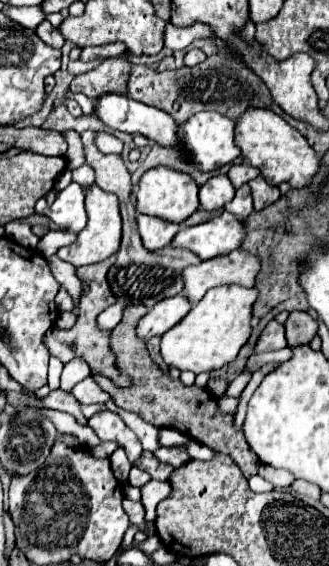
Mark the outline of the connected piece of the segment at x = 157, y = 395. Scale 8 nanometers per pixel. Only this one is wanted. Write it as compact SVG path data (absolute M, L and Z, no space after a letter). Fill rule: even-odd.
M142 304L140 306L128 306L124 310L124 318L112 330L112 350L116 354L118 368L122 372L126 372L128 376L132 376L132 386L122 390L122 388L116 388L112 382L108 382L108 378L94 376L94 380L100 384L100 388L104 392L110 394L110 398L114 400L116 406L120 406L124 410L130 410L130 412L136 412L138 416L142 416L152 426L178 428L182 434L188 434L190 438L198 440L200 444L232 456L232 460L236 460L236 464L240 466L240 470L246 478L254 476L260 468L260 462L256 460L256 454L252 454L252 450L248 448L248 444L244 440L244 434L234 428L234 414L222 414L218 410L218 398L214 394L208 394L206 388L184 386L180 382L180 378L172 380L166 372L162 372L152 362L152 358L146 350L146 342L142 342L136 336L138 320L146 312L148 312L148 308L142 306Z

